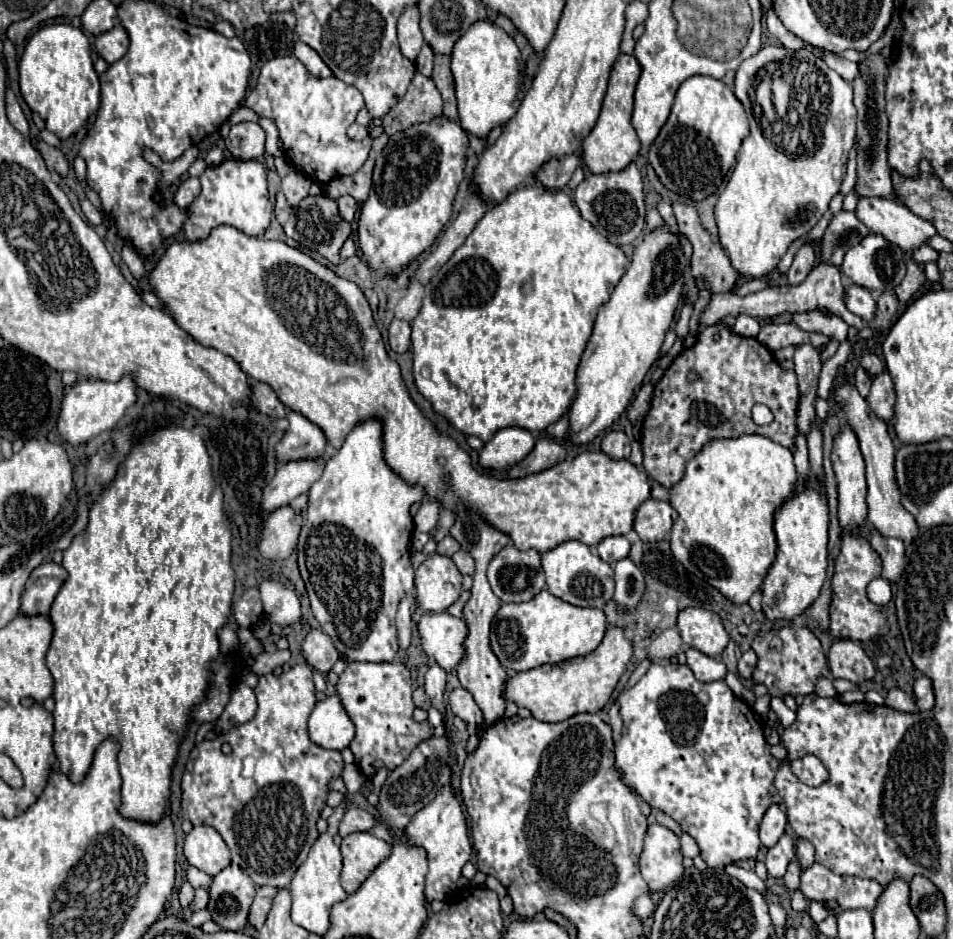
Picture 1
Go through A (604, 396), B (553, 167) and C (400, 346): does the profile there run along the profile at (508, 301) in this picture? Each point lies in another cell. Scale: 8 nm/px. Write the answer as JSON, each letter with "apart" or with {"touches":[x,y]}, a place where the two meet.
{"A":{"touches":[591,334]},"B":{"touches":[553,189]},"C":{"touches":[410,336]}}

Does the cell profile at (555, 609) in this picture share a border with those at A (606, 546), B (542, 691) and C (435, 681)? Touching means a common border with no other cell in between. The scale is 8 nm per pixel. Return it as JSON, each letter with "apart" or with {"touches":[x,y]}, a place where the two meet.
{"A":"apart","B":{"touches":[566,659]},"C":"apart"}

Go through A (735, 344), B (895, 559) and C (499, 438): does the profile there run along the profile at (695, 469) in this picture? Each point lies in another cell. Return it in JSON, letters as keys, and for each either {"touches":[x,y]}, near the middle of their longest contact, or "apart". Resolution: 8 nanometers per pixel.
{"A":{"touches":[730,437]},"B":"apart","C":"apart"}

